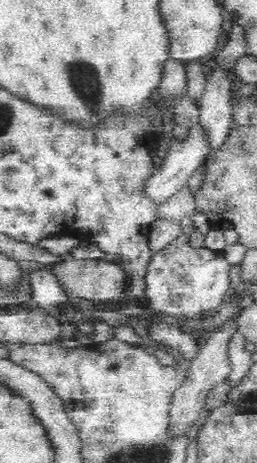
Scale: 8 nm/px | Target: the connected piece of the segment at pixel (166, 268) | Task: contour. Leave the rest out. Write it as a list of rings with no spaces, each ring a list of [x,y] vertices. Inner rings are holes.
[[[183,231],[167,247],[152,252],[147,262],[144,275],[146,300],[159,318],[174,320],[185,317],[194,322],[224,305],[223,297],[230,287],[230,267],[223,252],[205,246],[193,248],[189,246],[188,238],[189,231]]]

